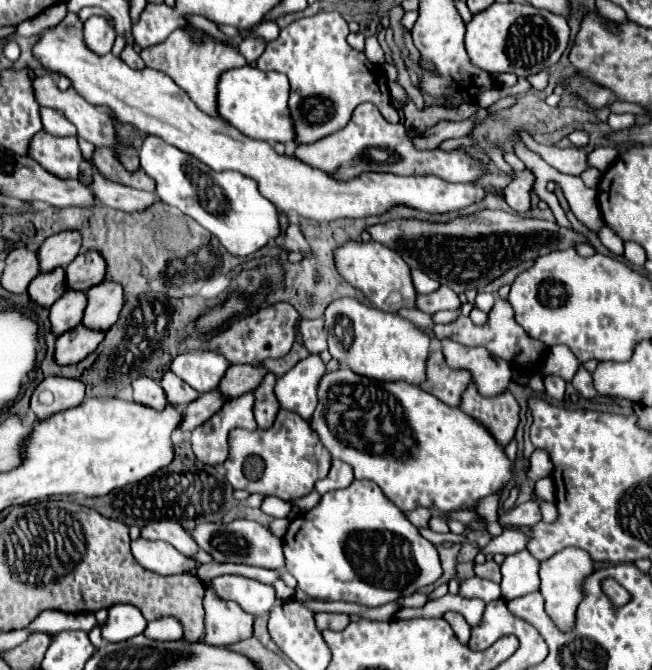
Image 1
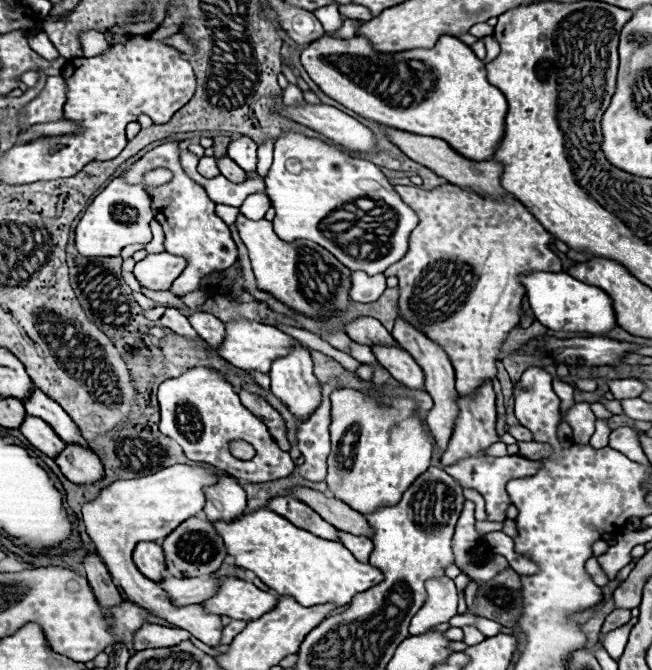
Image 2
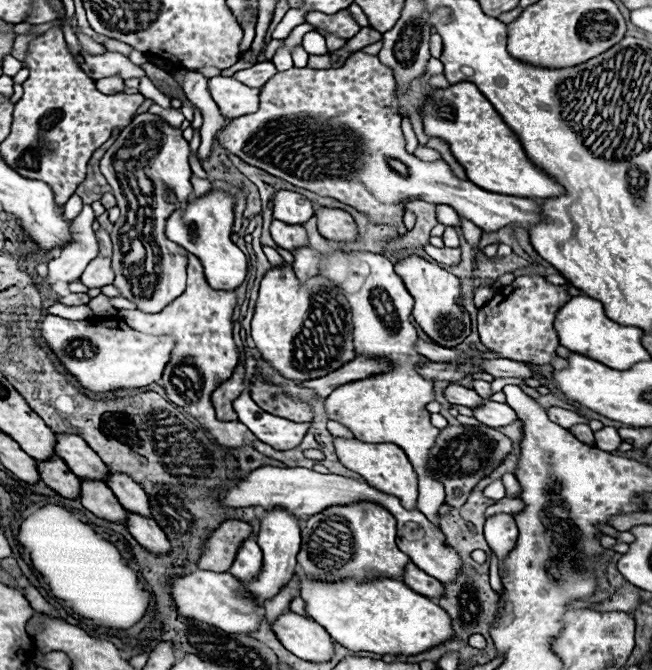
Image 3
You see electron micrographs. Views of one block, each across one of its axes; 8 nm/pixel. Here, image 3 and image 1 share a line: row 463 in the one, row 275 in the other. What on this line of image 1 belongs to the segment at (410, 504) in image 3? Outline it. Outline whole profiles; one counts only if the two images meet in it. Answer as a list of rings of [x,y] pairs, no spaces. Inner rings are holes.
[[[346,240],[338,248],[334,248],[334,260],[340,276],[344,276],[348,284],[358,288],[378,310],[398,312],[400,308],[414,308],[416,290],[412,288],[410,268],[398,252],[392,252],[392,248],[374,240]]]

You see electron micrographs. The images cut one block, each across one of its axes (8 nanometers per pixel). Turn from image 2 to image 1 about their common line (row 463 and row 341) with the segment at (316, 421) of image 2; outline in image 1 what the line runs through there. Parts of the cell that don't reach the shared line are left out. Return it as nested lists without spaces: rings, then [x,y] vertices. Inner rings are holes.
[[[302,320],[300,322],[300,332],[304,346],[308,348],[310,354],[320,354],[326,350],[326,332],[324,332],[324,320]]]

